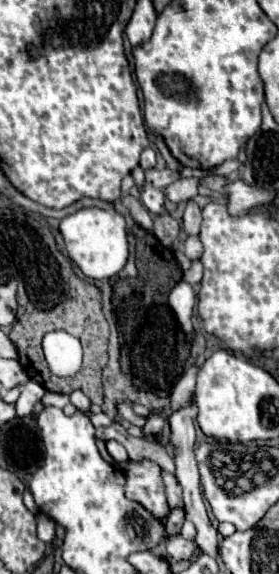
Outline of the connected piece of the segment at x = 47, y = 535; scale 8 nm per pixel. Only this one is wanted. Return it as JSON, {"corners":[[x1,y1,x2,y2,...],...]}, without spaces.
{"corners":[[44,513,38,515,38,537,44,543,50,543,54,539,54,521,50,517,46,517]]}

